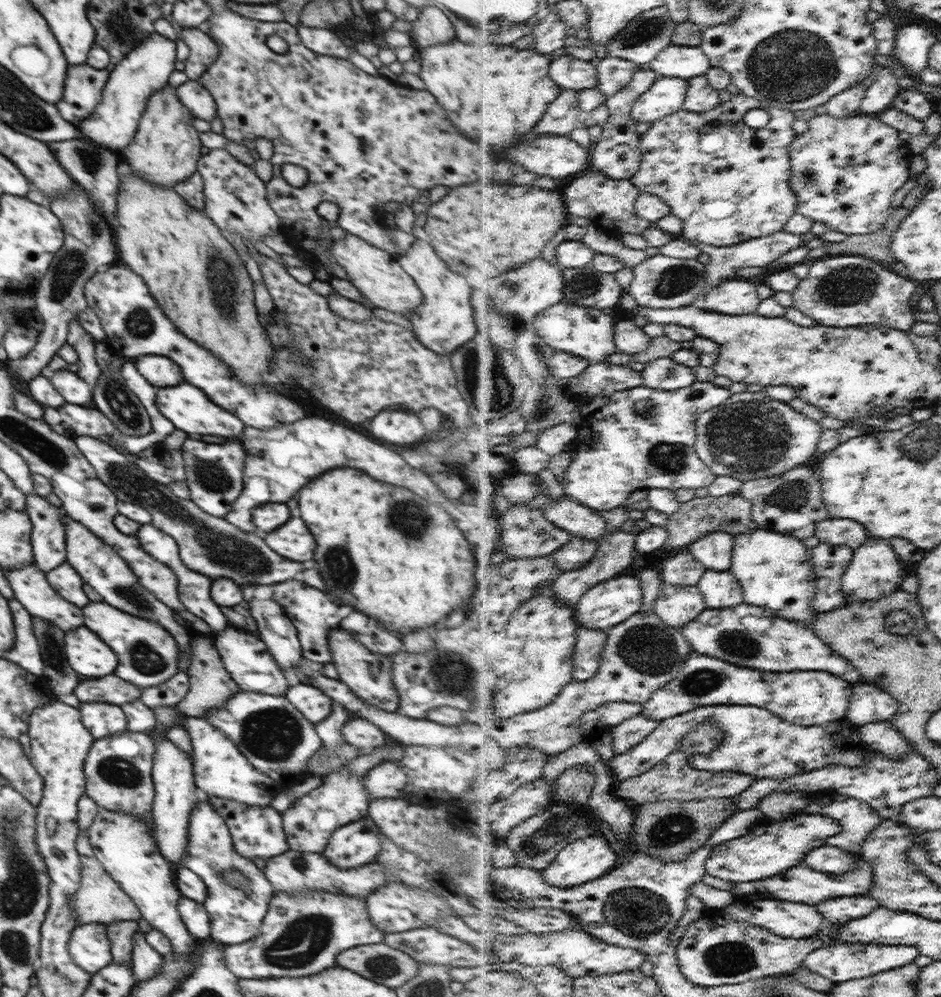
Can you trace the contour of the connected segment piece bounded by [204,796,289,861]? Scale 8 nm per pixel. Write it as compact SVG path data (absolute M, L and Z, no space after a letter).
M205 797L213 809L225 820L231 834L234 848L244 858L276 857L289 850L286 835L283 831L281 813L269 806L246 806L229 798Z

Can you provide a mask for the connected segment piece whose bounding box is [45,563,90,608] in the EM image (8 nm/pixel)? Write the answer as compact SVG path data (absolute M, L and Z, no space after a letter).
M60 564L58 568L50 570L45 576L50 586L53 586L54 590L56 590L64 600L80 608L86 606L90 602L90 599L88 599L88 596L82 589L82 584L84 583L83 579L70 564Z

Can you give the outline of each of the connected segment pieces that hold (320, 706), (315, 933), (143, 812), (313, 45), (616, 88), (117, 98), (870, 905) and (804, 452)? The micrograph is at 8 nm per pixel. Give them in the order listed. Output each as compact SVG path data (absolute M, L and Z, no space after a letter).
M299 682L288 687L285 697L310 722L322 722L332 713L333 700L321 690Z
M325 890L310 892L275 891L259 936L250 942L225 945L223 961L238 979L262 980L282 976L310 976L320 968L332 968L338 954L364 944L380 944L385 934L376 930L368 918L366 906L358 898L332 894Z
M126 730L95 739L84 763L85 794L98 807L137 816L145 822L153 837L156 827L153 823L153 800L156 794L151 777L154 751L155 741L152 736Z
M297 26L297 33L302 44L318 54L348 59L354 48L346 46L342 39L331 29L320 27Z
M606 57L599 63L600 89L607 98L625 90L632 82L634 75L643 65L622 57Z
M154 32L147 40L144 39L136 45L109 72L109 80L104 86L101 101L96 105L94 112L86 120L76 124L83 138L120 154L120 150L126 148L136 134L140 117L150 95L168 84L170 73L175 70L174 62L176 62L176 43L161 34Z
M854 895L826 900L818 905L818 909L827 920L846 925L873 914L881 908L880 904L881 902L871 895Z
M767 392L733 394L724 405L717 406L698 421L697 450L700 458L718 474L748 482L776 477L807 465L818 452L825 434L820 421L802 411L772 398Z

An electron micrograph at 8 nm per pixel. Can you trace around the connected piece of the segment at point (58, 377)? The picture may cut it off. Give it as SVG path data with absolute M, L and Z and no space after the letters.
M68 369L52 371L49 379L66 403L80 406L92 404L94 386L78 378L76 374Z

